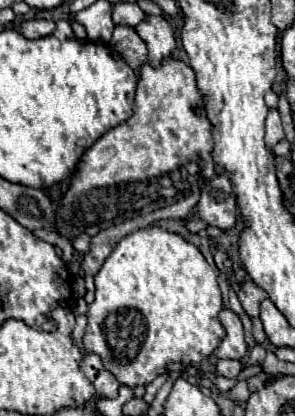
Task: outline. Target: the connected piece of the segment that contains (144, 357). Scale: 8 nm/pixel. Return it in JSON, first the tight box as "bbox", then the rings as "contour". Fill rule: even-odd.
{"bbox":[84,226,226,386],"contour":[[[148,226],[122,238],[96,274],[96,298],[86,312],[88,326],[84,334],[84,350],[88,354],[98,354],[106,370],[116,376],[122,386],[148,386],[156,376],[164,374],[166,366],[172,362],[198,366],[214,354],[226,336],[218,322],[220,310],[222,296],[216,274],[200,250],[178,234]]]}

